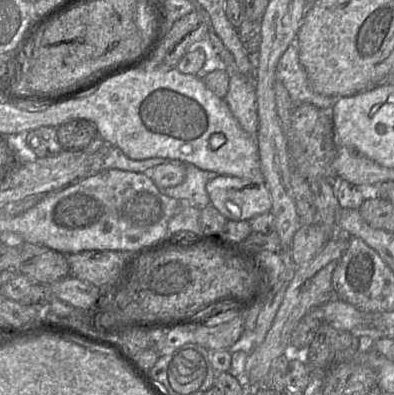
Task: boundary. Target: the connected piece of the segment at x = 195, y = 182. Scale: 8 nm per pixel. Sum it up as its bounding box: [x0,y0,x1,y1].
[160,164,218,209]

